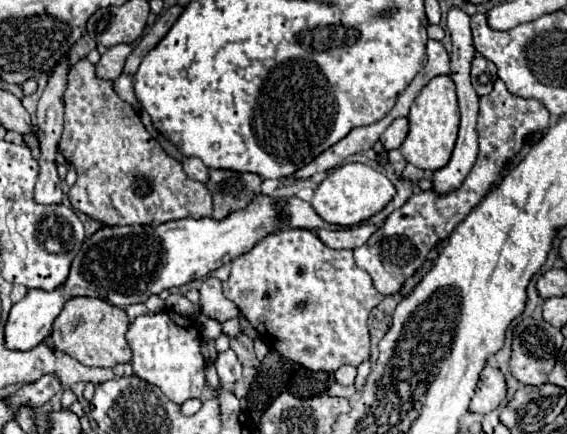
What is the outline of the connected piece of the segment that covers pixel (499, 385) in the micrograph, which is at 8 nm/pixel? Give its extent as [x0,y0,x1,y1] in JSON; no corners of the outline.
[471,366,507,414]

